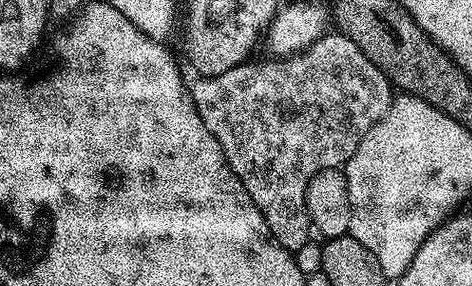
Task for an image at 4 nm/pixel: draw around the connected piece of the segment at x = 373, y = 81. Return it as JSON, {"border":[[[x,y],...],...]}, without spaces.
{"border":[[[328,32],[316,41],[310,49],[297,54],[296,57],[268,59],[269,61],[259,62],[250,60],[248,63],[231,67],[231,71],[223,71],[214,77],[198,76],[196,78],[198,81],[192,82],[191,85],[195,107],[207,127],[207,131],[211,131],[211,135],[215,135],[215,139],[219,139],[219,147],[223,147],[223,157],[233,168],[232,173],[239,177],[243,187],[247,187],[247,195],[251,195],[255,207],[259,207],[259,211],[263,211],[263,221],[267,223],[267,227],[271,227],[271,237],[277,240],[277,244],[290,251],[303,247],[311,239],[311,226],[309,224],[309,212],[307,211],[307,185],[311,183],[311,179],[324,169],[344,167],[354,155],[356,148],[359,147],[360,141],[367,135],[367,131],[387,115],[395,96],[394,86],[386,77],[385,72],[379,67],[375,67],[375,63],[371,63],[371,59],[367,59],[367,55],[363,55],[363,51],[359,51],[359,47],[351,38],[346,37],[344,32],[333,32]]]}

